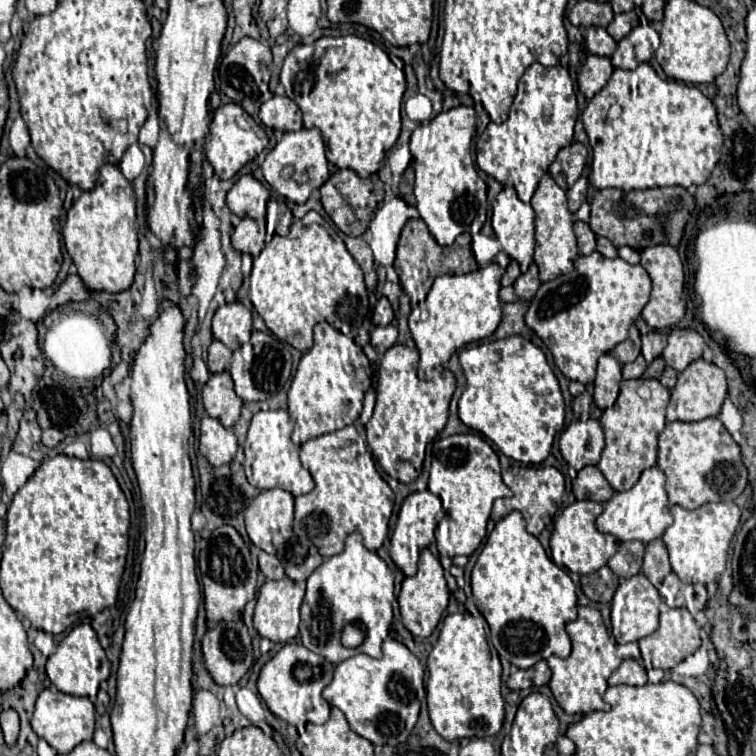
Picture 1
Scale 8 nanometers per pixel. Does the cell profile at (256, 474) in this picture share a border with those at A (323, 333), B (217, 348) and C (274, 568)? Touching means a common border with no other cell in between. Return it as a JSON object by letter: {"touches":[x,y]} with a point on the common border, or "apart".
{"A":{"touches":[292,431]},"B":"apart","C":"apart"}

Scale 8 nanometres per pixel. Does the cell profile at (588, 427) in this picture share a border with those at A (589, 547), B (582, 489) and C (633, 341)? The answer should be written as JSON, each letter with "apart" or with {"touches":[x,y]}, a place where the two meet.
{"A":"apart","B":{"touches":[587,465]},"C":"apart"}

